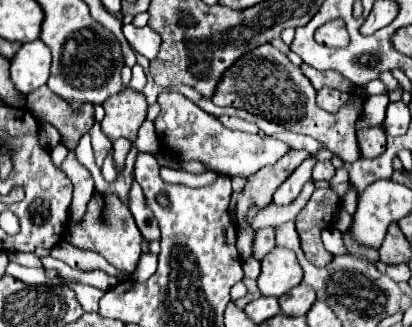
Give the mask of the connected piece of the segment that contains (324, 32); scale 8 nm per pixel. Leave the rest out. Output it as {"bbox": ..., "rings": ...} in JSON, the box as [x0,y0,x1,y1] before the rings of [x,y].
{"bbox":[314,19,348,47],"rings":[[[332,19],[332,21],[324,23],[322,27],[316,29],[314,39],[326,47],[346,47],[348,45],[348,31],[346,31],[344,21]]]}

